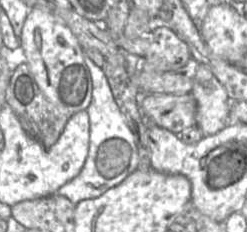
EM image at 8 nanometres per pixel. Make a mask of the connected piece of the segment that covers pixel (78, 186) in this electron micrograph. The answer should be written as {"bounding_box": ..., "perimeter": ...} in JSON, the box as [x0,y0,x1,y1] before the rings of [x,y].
{"bounding_box":[56,54,139,204],"perimeter":[[[85,54],[84,61],[89,69],[92,82],[91,101],[85,110],[89,117],[89,150],[80,173],[56,192],[74,204],[101,196],[133,173],[139,162],[133,134],[114,100],[102,68]]]}

